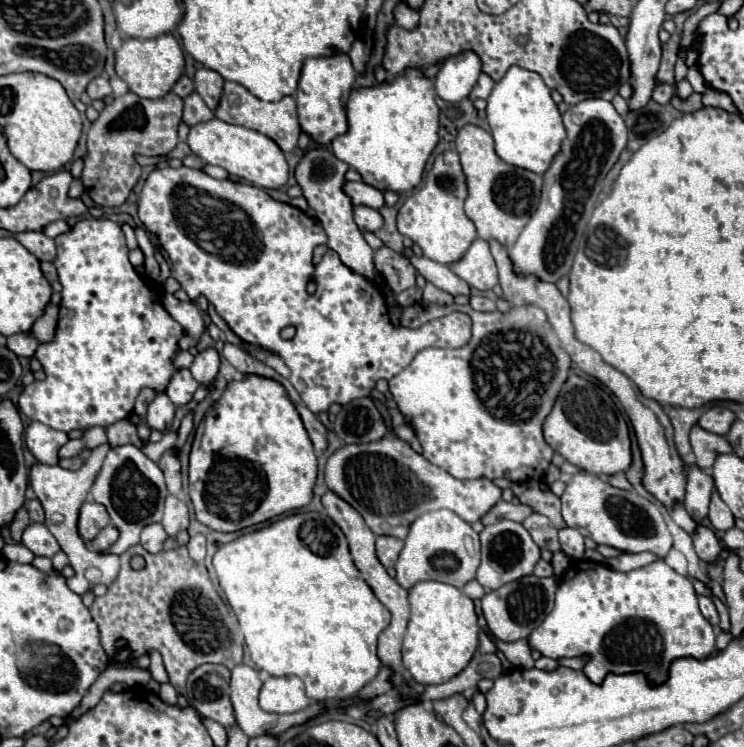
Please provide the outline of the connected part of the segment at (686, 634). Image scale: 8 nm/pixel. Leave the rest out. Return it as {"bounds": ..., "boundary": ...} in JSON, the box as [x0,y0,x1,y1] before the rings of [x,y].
{"bounds":[529,559,715,683],"boundary":[[[663,559],[627,573],[609,569],[595,561],[573,561],[559,581],[553,611],[531,633],[529,645],[541,655],[553,659],[589,655],[591,659],[583,671],[593,683],[601,683],[607,671],[643,671],[651,683],[663,683],[667,679],[667,667],[673,659],[705,659],[711,655],[715,651],[715,631],[699,611],[697,593],[691,579],[673,571]]]}

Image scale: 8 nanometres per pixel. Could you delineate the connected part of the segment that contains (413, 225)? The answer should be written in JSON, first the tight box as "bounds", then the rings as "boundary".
{"bounds":[397,151,477,265],"boundary":[[[445,151],[437,155],[423,187],[413,191],[413,195],[407,197],[401,205],[397,213],[397,229],[405,237],[413,239],[413,243],[417,243],[423,249],[425,257],[443,265],[451,265],[455,263],[455,259],[459,259],[459,255],[463,255],[463,251],[467,251],[467,247],[477,237],[475,225],[467,219],[463,211],[465,199],[467,181],[459,163],[459,155],[457,151]]]}

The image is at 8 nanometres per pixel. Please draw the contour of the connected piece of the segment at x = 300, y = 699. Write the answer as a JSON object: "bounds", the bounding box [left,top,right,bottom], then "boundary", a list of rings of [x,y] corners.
{"bounds":[259,675,311,713],"boundary":[[[295,675],[269,677],[259,695],[259,707],[271,713],[295,713],[307,707],[311,701],[305,695],[303,681]]]}

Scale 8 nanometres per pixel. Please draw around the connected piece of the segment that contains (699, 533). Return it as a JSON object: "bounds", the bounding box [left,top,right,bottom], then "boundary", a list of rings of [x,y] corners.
{"bounds":[693,525,721,563],"boundary":[[[699,525],[693,535],[693,543],[695,543],[695,551],[703,563],[717,563],[719,553],[721,553],[721,545],[711,529]]]}

